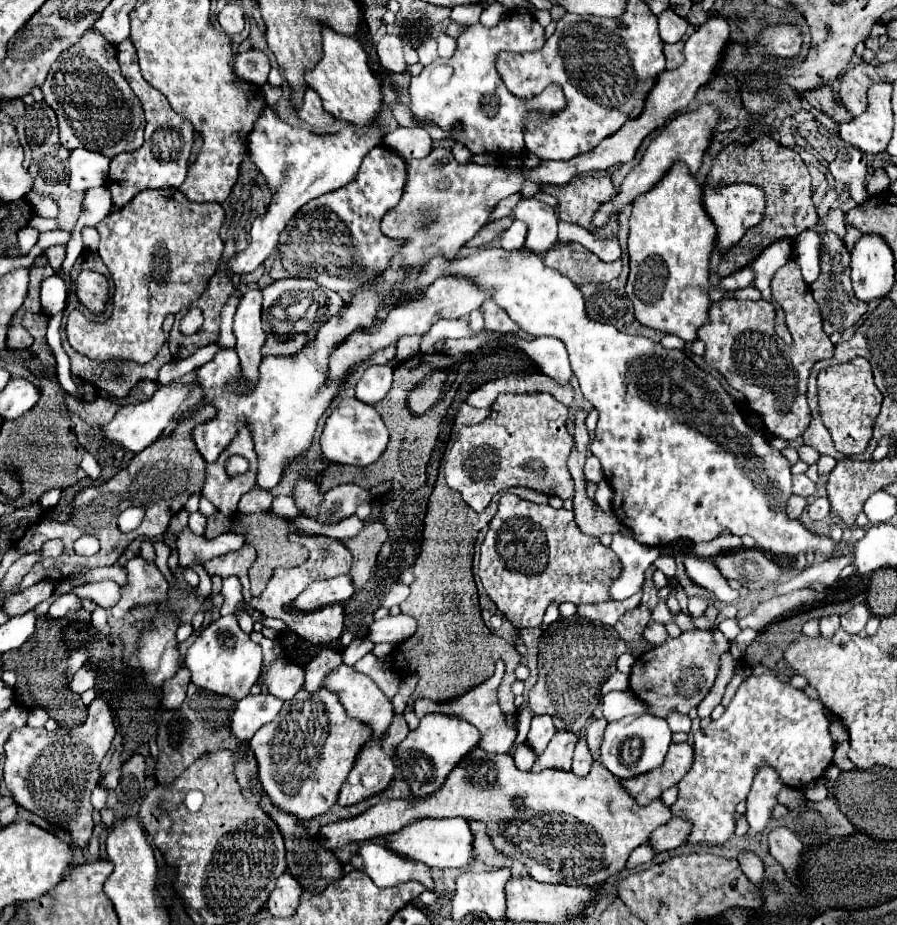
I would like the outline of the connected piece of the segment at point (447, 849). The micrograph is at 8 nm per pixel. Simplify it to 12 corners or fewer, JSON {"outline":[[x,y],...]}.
{"outline":[[418,818],[384,836],[394,854],[432,868],[472,858],[464,818]]}

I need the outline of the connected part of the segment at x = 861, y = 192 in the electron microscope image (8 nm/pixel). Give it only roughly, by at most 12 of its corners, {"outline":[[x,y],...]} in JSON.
{"outline":[[842,146],[828,168],[856,204],[870,198],[866,154]]}

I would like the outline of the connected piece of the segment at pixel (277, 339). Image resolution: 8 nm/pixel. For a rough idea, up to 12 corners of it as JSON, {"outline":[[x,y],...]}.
{"outline":[[310,278],[262,288],[262,356],[288,356],[344,300]]}

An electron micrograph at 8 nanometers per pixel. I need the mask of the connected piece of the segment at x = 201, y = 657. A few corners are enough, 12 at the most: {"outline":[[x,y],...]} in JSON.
{"outline":[[236,616],[198,634],[184,666],[202,690],[242,700],[262,648]]}

